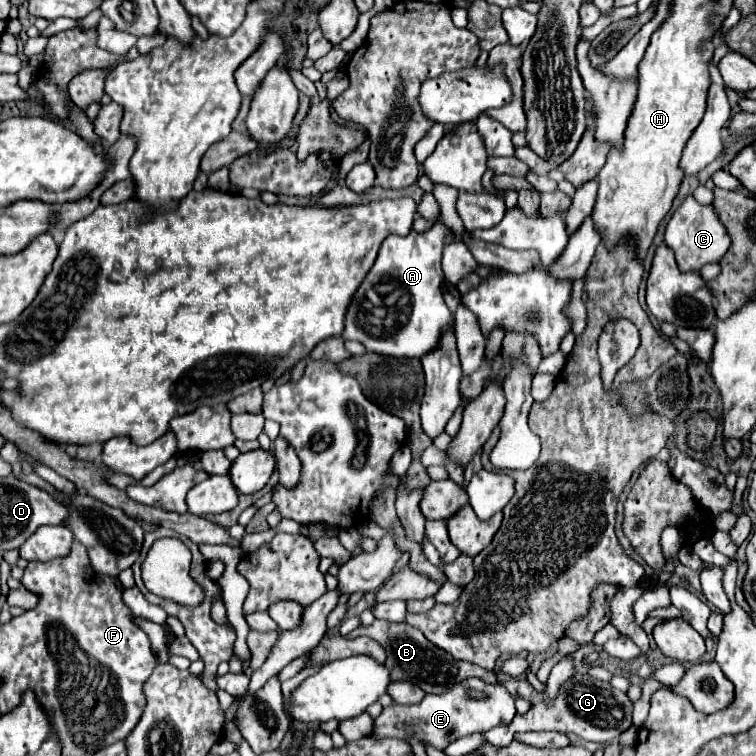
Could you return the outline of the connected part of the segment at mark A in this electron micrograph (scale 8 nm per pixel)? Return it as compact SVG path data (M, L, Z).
M442 222L422 234L412 230L408 236L388 236L374 266L352 296L342 338L358 340L370 352L396 358L420 358L436 348L436 340L452 322L452 312L442 298L444 272L440 266L440 246L448 238L452 232Z

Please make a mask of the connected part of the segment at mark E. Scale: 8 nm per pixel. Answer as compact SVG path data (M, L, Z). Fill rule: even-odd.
M468 678L444 694L426 694L426 698L416 706L392 704L392 706L384 708L382 714L374 720L372 736L378 740L382 740L382 738L400 738L400 740L416 738L422 744L432 744L438 750L446 750L446 746L450 742L462 738L462 736L474 734L474 732L488 732L494 726L510 724L514 716L516 716L514 698L506 692L504 686L500 686L500 684L490 686L490 684L480 682L478 678ZM468 688L484 692L486 698L468 696L468 692L466 692Z

